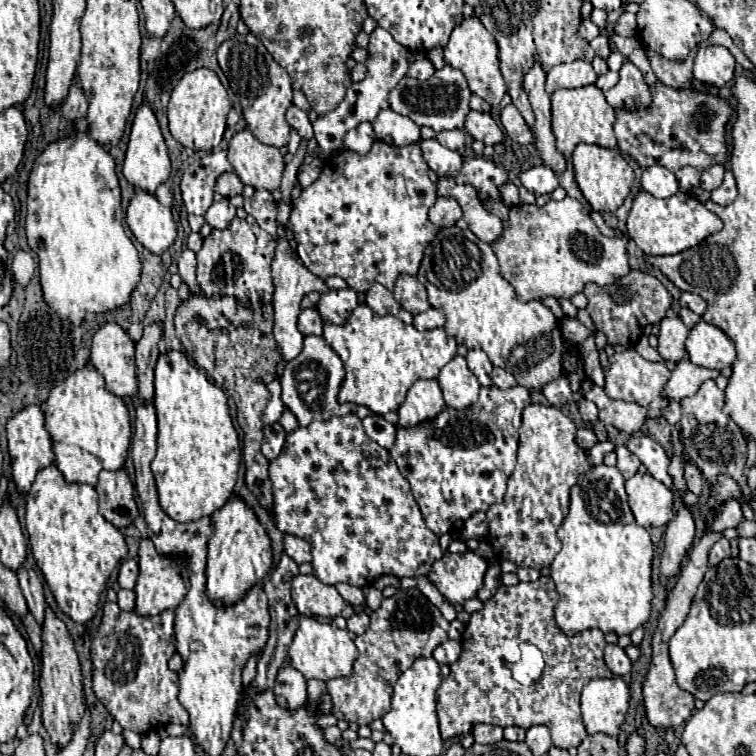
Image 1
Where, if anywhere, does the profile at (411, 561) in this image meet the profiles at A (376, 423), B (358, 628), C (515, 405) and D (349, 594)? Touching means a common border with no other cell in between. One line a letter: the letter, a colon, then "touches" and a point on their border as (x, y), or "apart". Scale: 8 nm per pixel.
A: touches (372, 438)
B: apart
C: touches (412, 494)
D: touches (349, 584)

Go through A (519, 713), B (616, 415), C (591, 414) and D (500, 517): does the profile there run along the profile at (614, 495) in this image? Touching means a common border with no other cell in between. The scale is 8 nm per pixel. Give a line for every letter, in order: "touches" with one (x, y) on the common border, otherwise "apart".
A: touches (555, 619)
B: apart
C: apart
D: touches (565, 515)

